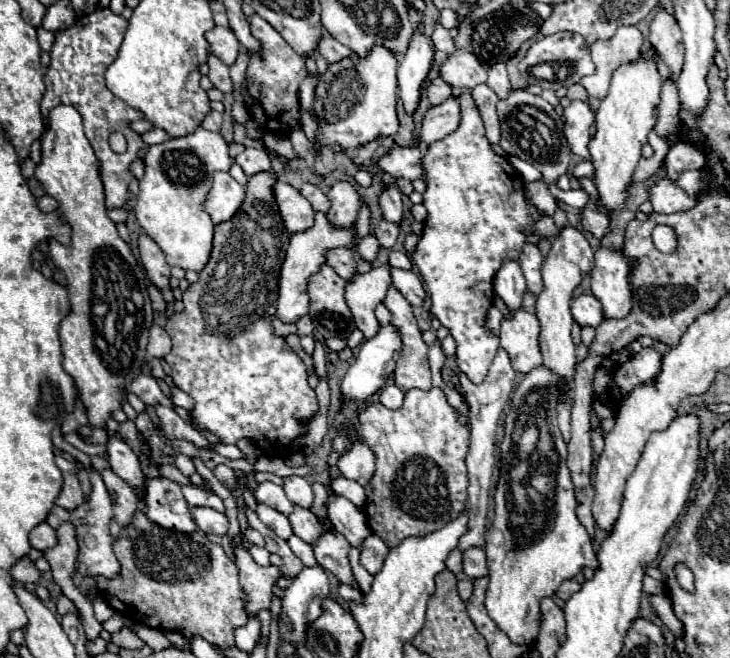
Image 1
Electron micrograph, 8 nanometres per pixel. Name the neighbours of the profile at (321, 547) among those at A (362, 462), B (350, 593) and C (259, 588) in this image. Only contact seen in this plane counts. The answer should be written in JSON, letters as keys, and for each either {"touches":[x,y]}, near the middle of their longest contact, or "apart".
{"A":"apart","B":{"touches":[348,585]},"C":"apart"}

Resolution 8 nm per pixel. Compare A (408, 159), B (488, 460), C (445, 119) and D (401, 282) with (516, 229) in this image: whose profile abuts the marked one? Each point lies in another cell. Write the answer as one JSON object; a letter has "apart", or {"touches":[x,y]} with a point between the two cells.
{"A":{"touches":[422,164]},"B":{"touches":[487,371]},"C":{"touches":[456,128]},"D":{"touches":[423,283]}}

